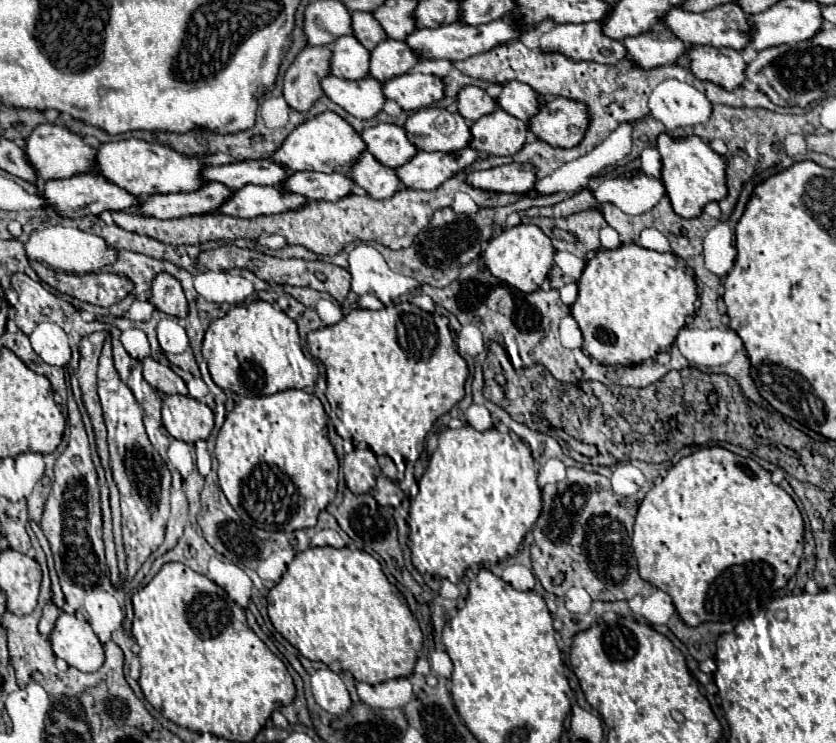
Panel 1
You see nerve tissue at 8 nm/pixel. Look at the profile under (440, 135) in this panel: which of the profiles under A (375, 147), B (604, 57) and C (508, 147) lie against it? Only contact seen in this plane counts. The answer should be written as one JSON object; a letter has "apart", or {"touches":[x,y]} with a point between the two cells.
{"A":{"touches":[409,138]},"B":"apart","C":{"touches":[471,134]}}

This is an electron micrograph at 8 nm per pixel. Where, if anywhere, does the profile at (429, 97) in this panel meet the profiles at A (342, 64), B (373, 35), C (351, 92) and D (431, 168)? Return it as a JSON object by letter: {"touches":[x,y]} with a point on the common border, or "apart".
{"A":"apart","B":"apart","C":{"touches":[383,91]},"D":"apart"}

